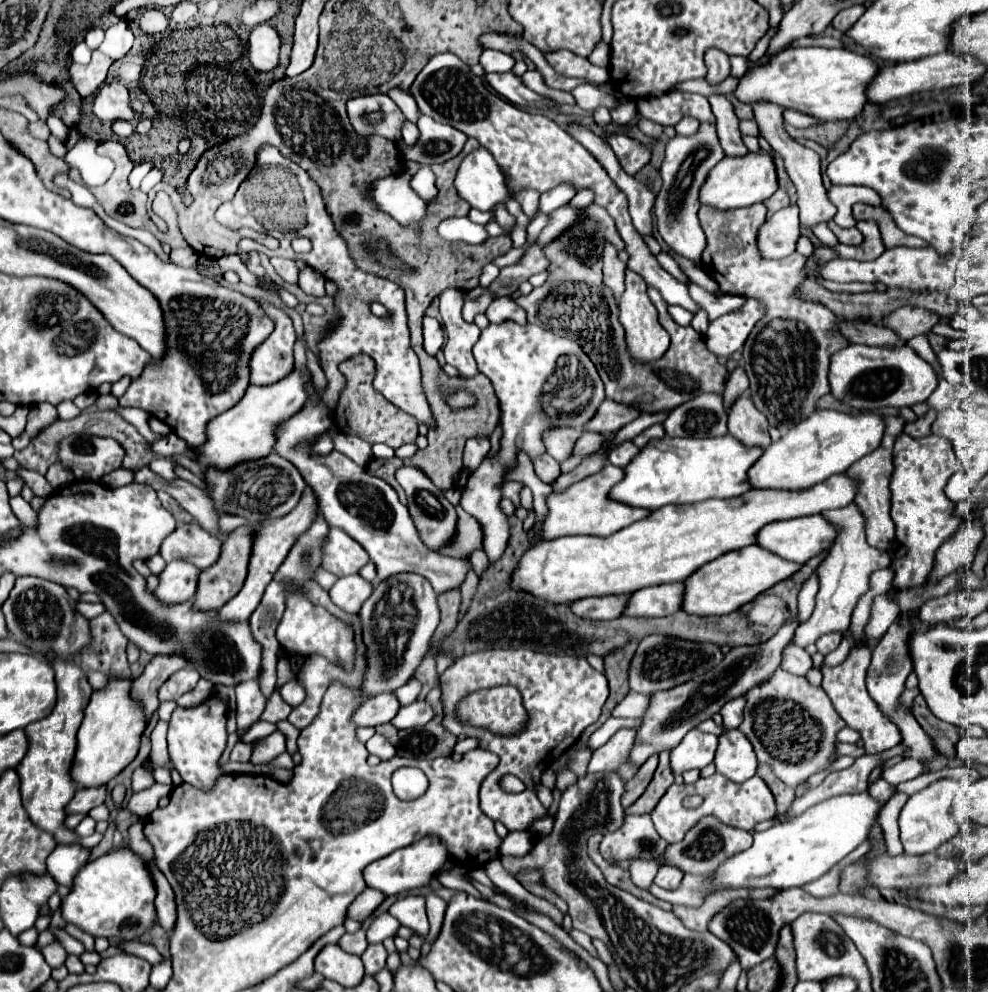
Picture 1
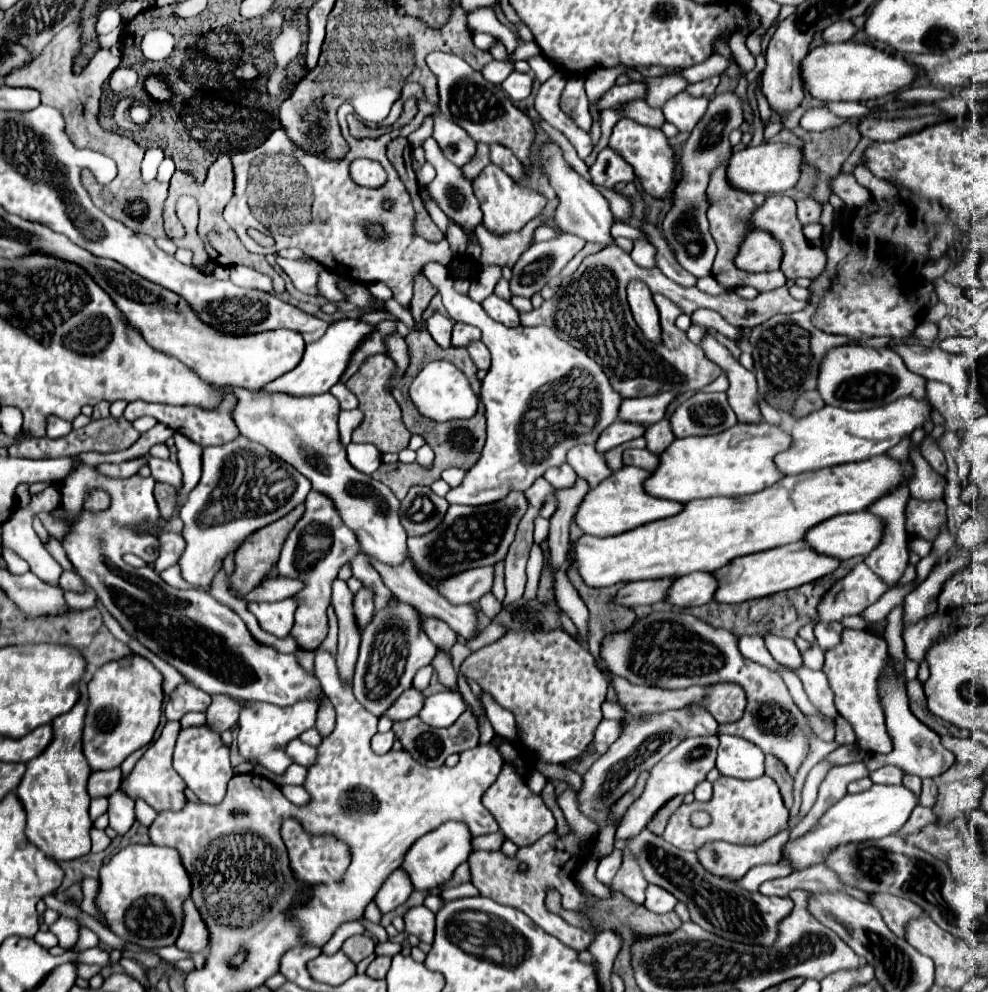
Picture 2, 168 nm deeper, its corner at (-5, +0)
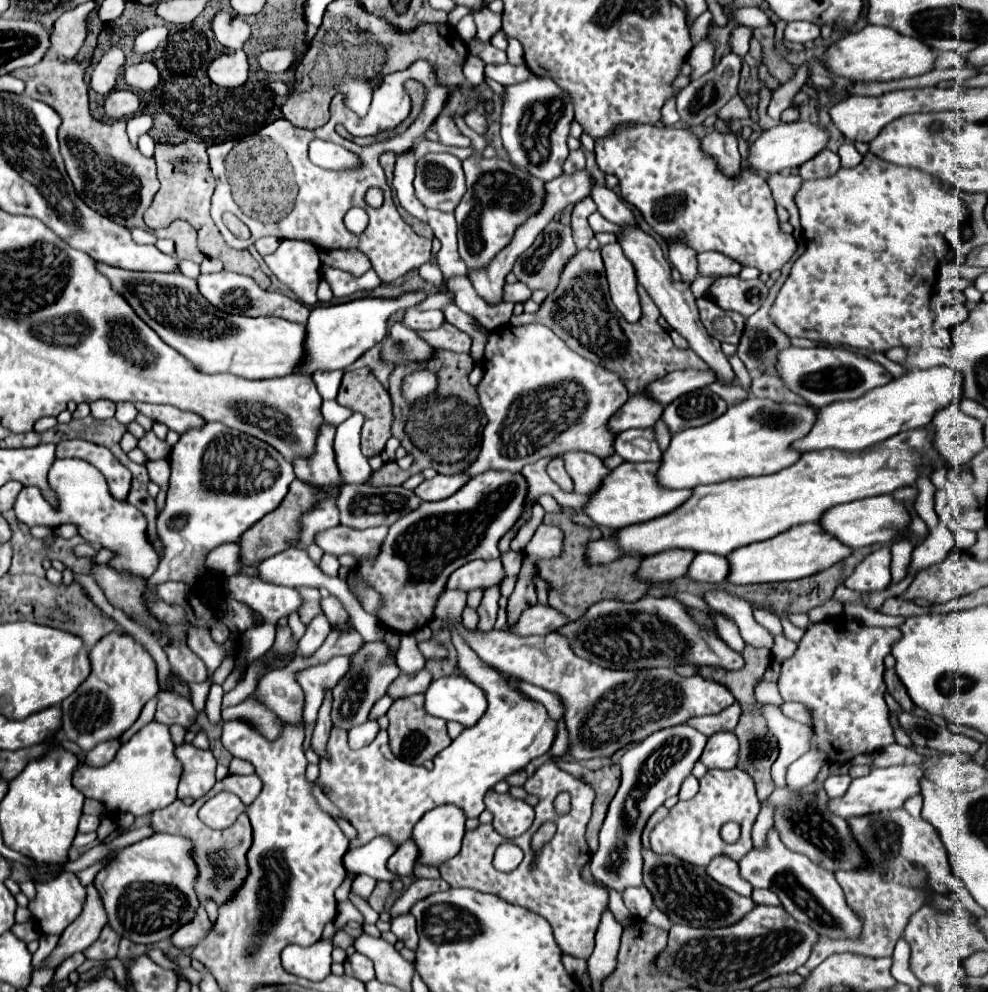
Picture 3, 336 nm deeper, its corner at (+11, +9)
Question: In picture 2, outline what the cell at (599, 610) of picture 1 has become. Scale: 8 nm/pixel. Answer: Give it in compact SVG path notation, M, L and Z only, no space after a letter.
M658 578L658 580L640 580L640 582L628 582L618 596L614 596L614 602L622 606L644 606L644 604L656 604L666 598L666 592L670 590L672 582L676 578Z

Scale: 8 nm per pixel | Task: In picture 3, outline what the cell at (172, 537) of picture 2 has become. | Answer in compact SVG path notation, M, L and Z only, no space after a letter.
M58 459L48 473L48 485L56 493L58 499L56 505L48 503L38 487L24 487L20 491L14 511L22 523L30 527L32 525L58 527L62 523L76 523L78 533L86 541L100 543L102 547L116 551L116 557L108 561L112 563L114 569L130 571L142 577L150 577L156 571L158 555L152 549L152 543L146 535L146 517L128 501L116 501L108 493L108 485L96 467L92 467L82 459Z

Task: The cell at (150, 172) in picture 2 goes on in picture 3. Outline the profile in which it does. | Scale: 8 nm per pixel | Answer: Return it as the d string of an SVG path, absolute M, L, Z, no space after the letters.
M136 115L128 119L128 137L132 145L138 145L140 135L144 135L152 127L152 117L150 115Z

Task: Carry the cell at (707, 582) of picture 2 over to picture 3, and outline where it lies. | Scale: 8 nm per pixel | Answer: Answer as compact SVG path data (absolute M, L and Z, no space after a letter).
M700 553L690 563L686 577L698 583L722 583L728 573L726 557L712 557L712 553Z

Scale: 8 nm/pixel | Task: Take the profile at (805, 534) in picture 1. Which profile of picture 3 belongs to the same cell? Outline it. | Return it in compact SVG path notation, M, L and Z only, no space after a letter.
M884 495L884 497L872 497L872 499L860 499L860 501L836 505L832 509L828 509L820 517L818 523L820 523L820 527L824 527L826 533L836 537L844 545L856 549L856 547L864 547L864 545L884 545L884 543L892 541L892 537L898 531L908 527L910 513L908 513L906 505L898 503L892 495Z

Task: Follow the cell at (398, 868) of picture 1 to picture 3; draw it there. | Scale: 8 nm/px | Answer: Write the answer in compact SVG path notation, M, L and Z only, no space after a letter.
M440 805L428 811L414 827L418 865L438 867L460 851L464 837L464 813L456 805Z

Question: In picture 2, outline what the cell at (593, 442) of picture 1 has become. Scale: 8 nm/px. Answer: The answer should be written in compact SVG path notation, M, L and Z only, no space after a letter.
M616 420L612 426L608 426L608 428L600 434L600 438L598 438L598 442L596 442L596 450L600 450L600 452L604 454L604 452L608 452L610 448L616 448L616 446L620 446L620 444L624 444L624 442L630 442L630 440L634 440L634 438L644 436L644 432L646 432L646 426L642 426L642 424Z

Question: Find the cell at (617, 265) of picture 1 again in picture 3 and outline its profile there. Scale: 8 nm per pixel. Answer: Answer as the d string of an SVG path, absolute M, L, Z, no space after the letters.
M532 75L528 81L506 87L500 123L504 149L508 151L510 161L542 181L560 177L560 173L564 173L562 165L568 157L566 137L570 133L572 119L572 99L550 77Z

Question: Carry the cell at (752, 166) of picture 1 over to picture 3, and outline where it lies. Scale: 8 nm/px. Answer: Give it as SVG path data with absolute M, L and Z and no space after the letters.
M794 121L794 123L780 123L778 127L772 127L764 131L750 147L748 147L748 161L746 167L756 173L780 173L784 169L800 167L802 163L810 161L818 151L826 147L828 135L822 131L822 127L812 125L808 121Z

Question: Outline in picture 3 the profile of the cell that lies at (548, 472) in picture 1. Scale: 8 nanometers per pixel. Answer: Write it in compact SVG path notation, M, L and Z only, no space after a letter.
M554 457L554 459L548 463L546 471L548 471L550 479L552 479L552 481L556 481L564 491L572 491L572 479L568 477L568 473L566 473L564 463L562 463L562 459L560 459L560 457Z

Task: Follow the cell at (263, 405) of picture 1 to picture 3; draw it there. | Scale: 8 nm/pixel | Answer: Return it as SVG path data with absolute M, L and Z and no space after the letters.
M408 293L400 299L356 299L340 305L322 305L314 307L306 323L306 341L304 341L304 359L296 367L296 375L312 375L316 371L344 369L352 365L364 351L374 347L386 335L386 321L392 313L404 313L408 307L424 301L424 293Z

